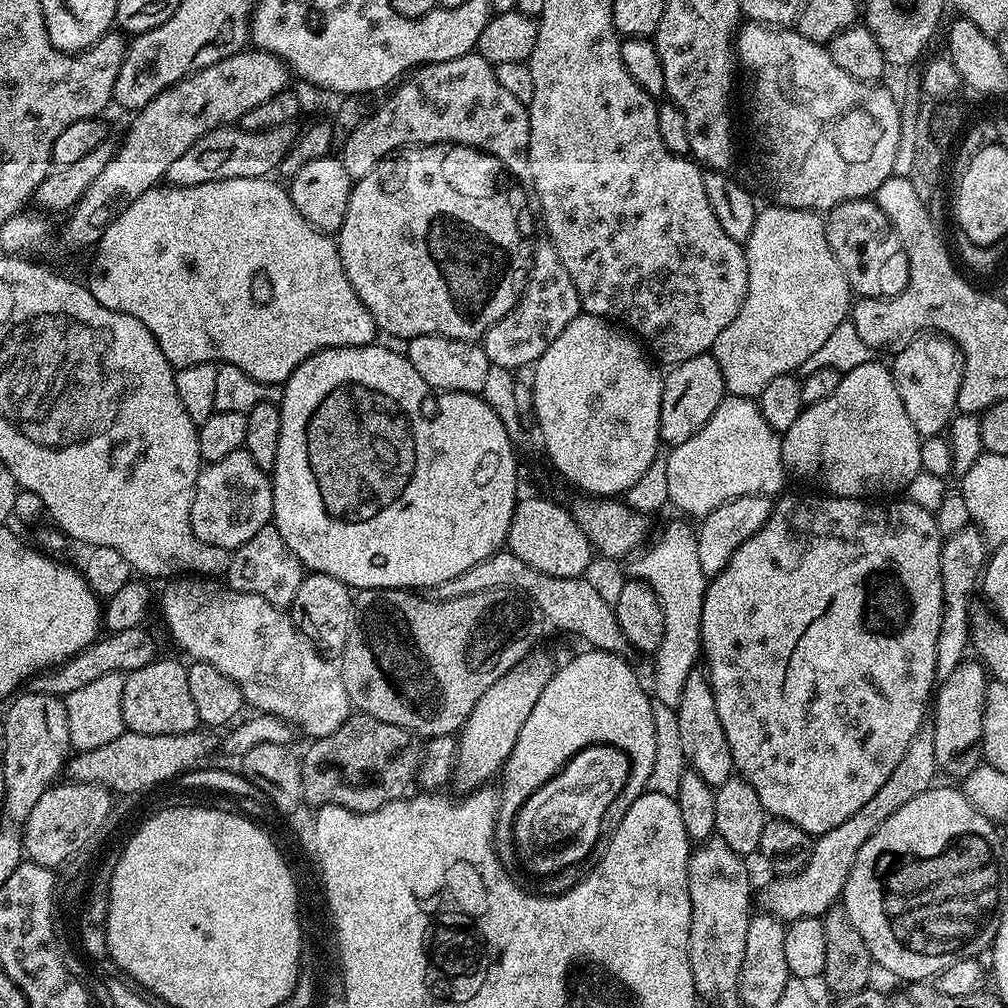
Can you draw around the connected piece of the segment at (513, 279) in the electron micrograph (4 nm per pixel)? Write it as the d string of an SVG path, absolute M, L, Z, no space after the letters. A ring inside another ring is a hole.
M422 144L397 148L390 155L379 160L362 179L352 185L350 202L346 206L346 218L338 233L338 247L342 258L342 270L354 286L354 294L362 298L366 310L374 318L377 329L381 332L400 335L410 341L418 335L442 335L450 339L479 341L497 324L514 305L520 301L524 288L528 285L528 274L532 267L530 248L524 245L524 236L520 233L520 205L518 198L476 198L468 194L456 194L452 186L440 176L440 152L442 144Z

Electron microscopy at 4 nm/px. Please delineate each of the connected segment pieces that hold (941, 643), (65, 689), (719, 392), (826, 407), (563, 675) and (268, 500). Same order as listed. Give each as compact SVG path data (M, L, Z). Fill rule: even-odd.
M974 526L960 528L945 539L940 555L942 566L942 626L938 626L938 646L936 648L937 681L950 678L959 664L963 664L970 648L970 613L974 607L972 595L977 595L982 580L985 563L990 549L984 543L982 534Z
M141 626L121 632L108 632L103 638L97 638L90 647L79 652L77 656L71 656L66 663L59 664L56 668L49 668L47 672L41 672L39 676L32 677L31 691L40 692L44 696L63 698L74 694L74 690L82 690L82 686L94 682L94 678L102 678L102 674L115 672L127 674L134 670L142 670L142 666L146 666L158 656L156 644L146 629L147 627Z
M710 354L686 358L686 362L667 369L662 390L662 410L660 411L660 438L669 449L678 447L689 438L694 438L702 426L718 410L724 401L724 379L718 362Z
M873 362L857 366L843 373L838 382L838 390L834 390L834 394L830 394L830 398L822 398L822 402L817 404L809 404L805 407L802 414L798 414L794 426L790 426L790 430L786 430L780 437L780 445L782 446L782 458L784 459L784 467L789 473L792 472L800 480L805 480L808 484L813 484L813 489L819 490L821 493L830 496L841 496L842 498L884 498L889 494L900 494L908 489L915 476L922 471L920 463L922 462L922 454L920 453L920 445L922 437L914 430L914 422L910 422L910 417L906 415L906 406L902 406L902 394L898 394L898 386L892 377L892 369L887 363Z
M584 650L569 664L555 669L504 763L496 832L502 832L508 818L526 800L536 798L566 774L584 752L594 748L655 748L652 700L624 659L614 652Z
M246 451L229 454L213 464L204 464L198 474L194 490L194 502L190 518L194 534L210 546L222 546L226 550L240 548L258 530L269 527L272 520L272 481L250 458Z

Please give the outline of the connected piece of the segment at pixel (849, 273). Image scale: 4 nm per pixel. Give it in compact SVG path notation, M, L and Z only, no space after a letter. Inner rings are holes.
M875 199L847 200L828 209L824 222L826 238L838 266L848 279L848 287L857 297L870 300L889 300L906 290L910 266L902 238L894 230L890 218L877 206Z

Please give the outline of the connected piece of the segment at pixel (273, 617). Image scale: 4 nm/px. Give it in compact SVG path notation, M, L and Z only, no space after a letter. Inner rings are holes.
M183 576L171 579L167 584L162 594L162 612L177 644L192 656L193 661L210 663L234 681L250 708L282 718L311 739L329 736L351 716L352 707L339 667L317 651L287 611L274 607L261 595L235 591L214 578Z

